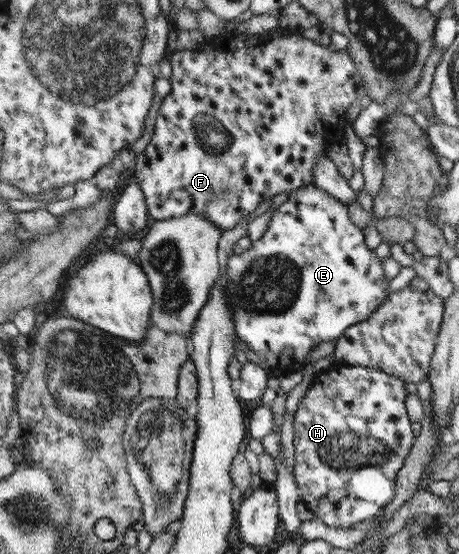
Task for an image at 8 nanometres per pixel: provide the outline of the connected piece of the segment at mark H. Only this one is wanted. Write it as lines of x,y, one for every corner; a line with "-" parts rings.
348,365
342,369
328,369
319,373
313,379
308,391
304,393
298,409
294,413
294,451
295,465
293,476
300,492
300,500
314,513
314,518
320,520
324,525
336,528
348,528
352,524
366,522
378,517
378,515
389,506
396,497
396,471
401,471
405,465
405,459
409,457
410,450
414,445
414,431
410,427
412,420
408,419
408,409
406,408
406,397
408,393
405,389
404,379
394,377
377,368

